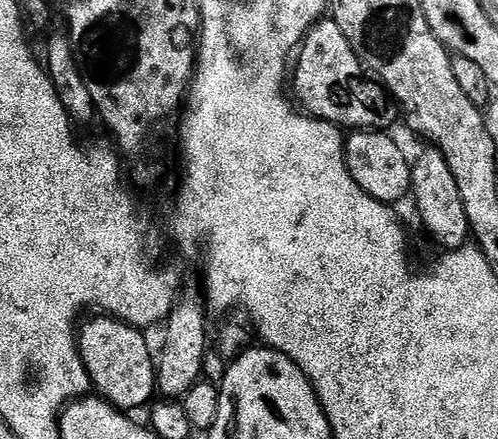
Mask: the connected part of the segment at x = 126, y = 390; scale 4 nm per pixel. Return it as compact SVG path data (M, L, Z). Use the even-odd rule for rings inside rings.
M94 316L91 322L83 321L78 330L78 351L82 353L82 359L86 365L86 371L90 377L93 389L102 398L110 402L115 409L123 412L133 412L141 406L151 405L150 397L155 397L158 388L158 372L156 369L156 358L150 354L150 346L141 329L137 326L130 326L118 318L109 316Z

